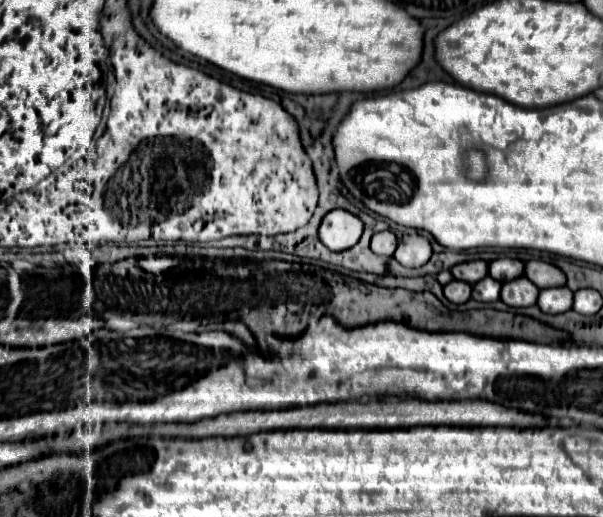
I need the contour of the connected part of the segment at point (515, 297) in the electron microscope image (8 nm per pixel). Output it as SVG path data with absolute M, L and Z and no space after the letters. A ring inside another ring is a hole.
M520 276L516 280L502 284L500 300L508 306L522 308L522 306L534 306L538 300L538 294L540 294L540 290L526 276Z

